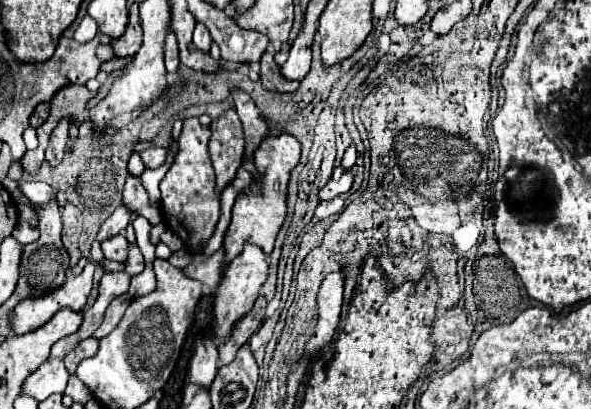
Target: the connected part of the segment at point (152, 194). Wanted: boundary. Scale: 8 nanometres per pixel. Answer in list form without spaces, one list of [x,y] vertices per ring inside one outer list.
[[[169,152],[163,166],[159,166],[159,168],[155,168],[155,170],[145,170],[145,172],[141,174],[141,182],[143,182],[145,190],[149,192],[149,204],[153,204],[153,206],[159,206],[159,182],[163,180],[163,176],[165,176],[165,172],[169,170],[171,164],[173,164],[173,156],[171,156],[171,152]]]

